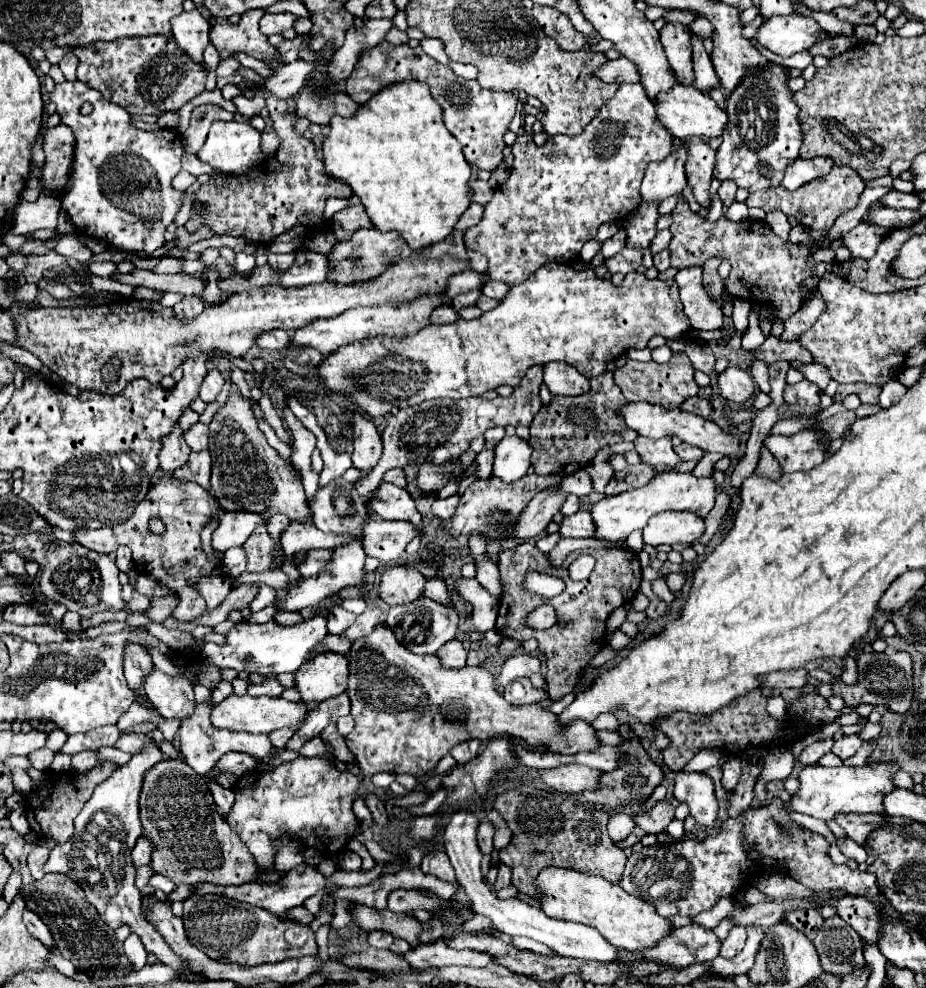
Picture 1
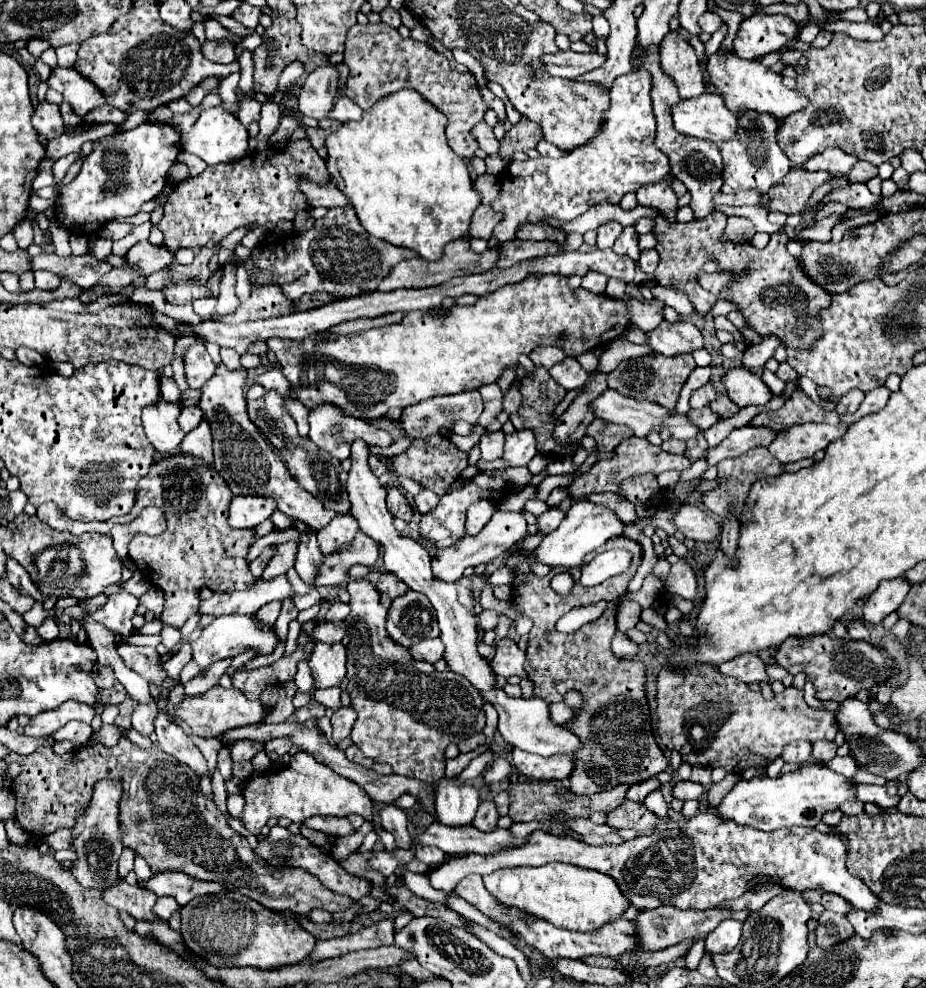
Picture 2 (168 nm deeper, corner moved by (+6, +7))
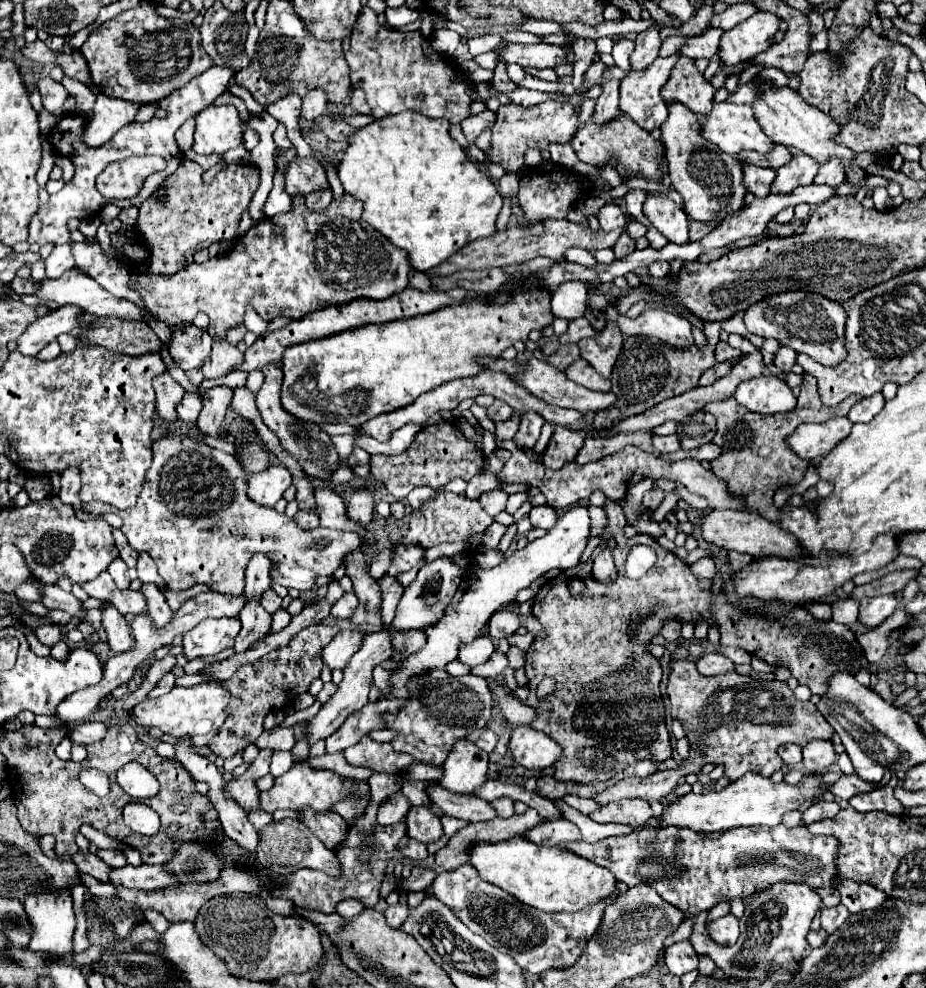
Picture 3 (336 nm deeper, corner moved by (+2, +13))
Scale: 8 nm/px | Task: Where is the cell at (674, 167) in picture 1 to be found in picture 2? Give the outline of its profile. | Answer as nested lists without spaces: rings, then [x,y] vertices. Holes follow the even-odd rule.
[[[665,177],[663,181],[641,185],[639,191],[637,191],[639,205],[651,205],[651,207],[659,209],[659,213],[675,217],[675,213],[677,213],[677,195],[671,189],[671,183],[673,183],[673,177]]]

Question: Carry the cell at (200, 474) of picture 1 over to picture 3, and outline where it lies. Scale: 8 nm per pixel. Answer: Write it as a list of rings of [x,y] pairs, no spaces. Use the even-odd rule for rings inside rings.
[[[221,385],[221,387],[213,387],[209,391],[203,391],[201,399],[203,399],[203,409],[197,419],[199,429],[211,437],[225,437],[223,435],[223,417],[233,399],[233,391],[227,385]]]

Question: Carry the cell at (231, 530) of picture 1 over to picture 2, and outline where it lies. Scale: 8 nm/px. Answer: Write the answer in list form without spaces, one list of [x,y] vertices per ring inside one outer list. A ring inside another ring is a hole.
[[[233,497],[229,505],[229,525],[247,529],[263,523],[275,511],[275,503],[267,497]]]

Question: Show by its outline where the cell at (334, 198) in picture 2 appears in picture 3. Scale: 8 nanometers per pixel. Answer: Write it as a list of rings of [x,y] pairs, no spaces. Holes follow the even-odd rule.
[[[295,157],[289,161],[285,169],[285,191],[289,195],[307,195],[323,187],[327,187],[327,175],[315,159]]]

